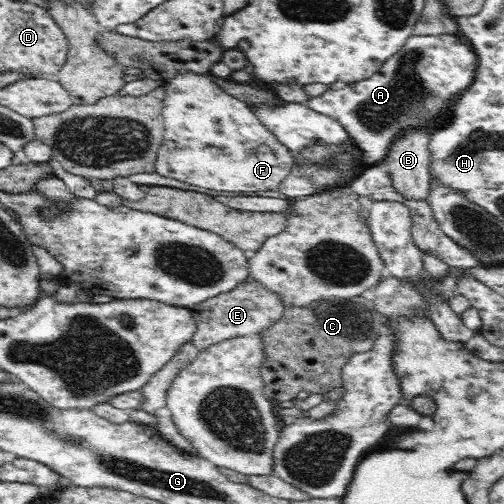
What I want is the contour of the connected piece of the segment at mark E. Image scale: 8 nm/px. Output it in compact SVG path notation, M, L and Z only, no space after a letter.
M247 277L228 292L212 296L209 300L190 308L192 319L194 319L194 334L192 334L191 341L200 351L218 341L237 336L258 335L262 328L266 328L272 321L278 320L283 315L285 308L285 302L282 301L280 292L272 292L253 277Z

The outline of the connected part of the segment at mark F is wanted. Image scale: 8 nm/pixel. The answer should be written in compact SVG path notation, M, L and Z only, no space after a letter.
M185 72L162 82L165 88L163 102L164 138L158 148L154 162L155 173L164 178L174 178L212 193L229 195L256 195L260 191L268 195L277 194L279 185L289 176L292 151L262 124L246 103L227 95L208 74Z

